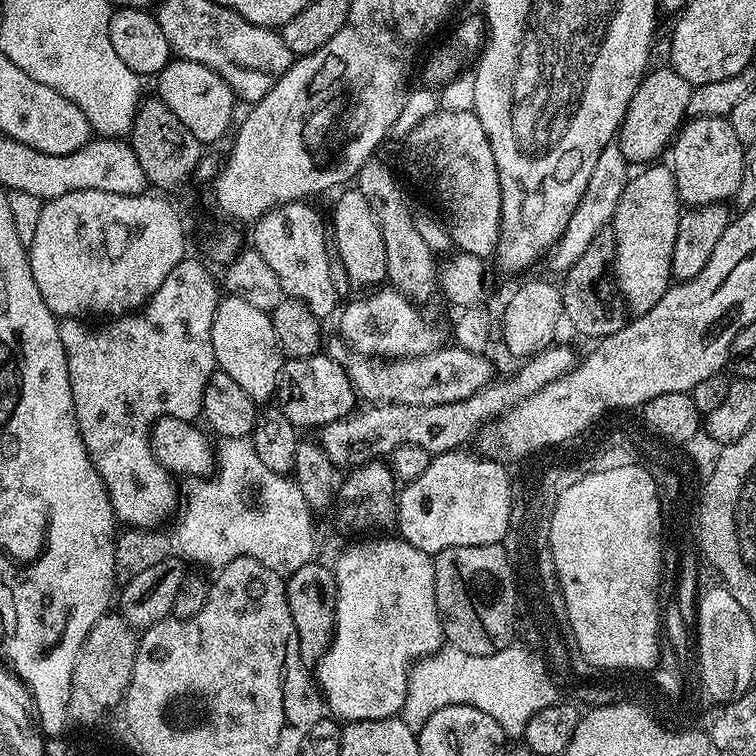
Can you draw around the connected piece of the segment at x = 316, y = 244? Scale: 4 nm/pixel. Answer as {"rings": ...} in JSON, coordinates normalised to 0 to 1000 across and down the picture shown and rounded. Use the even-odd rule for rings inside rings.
{"rings":[[[393,267],[389,270],[374,270],[373,272],[368,272],[366,275],[360,275],[357,279],[349,284],[345,291],[337,292],[336,300],[339,302],[333,307],[333,317],[332,321],[336,324],[340,333],[347,336],[347,341],[352,341],[352,348],[357,351],[357,357],[362,357],[362,362],[368,362],[368,373],[373,377],[377,384],[377,388],[382,393],[389,396],[397,396],[399,401],[403,402],[405,406],[410,409],[422,421],[431,421],[431,418],[437,417],[439,413],[443,414],[447,407],[447,396],[443,389],[443,384],[440,380],[440,374],[437,373],[435,366],[435,343],[431,341],[431,320],[434,317],[434,312],[431,311],[431,291],[422,286],[421,282],[417,280],[415,276],[411,275],[411,269],[407,267]]]}

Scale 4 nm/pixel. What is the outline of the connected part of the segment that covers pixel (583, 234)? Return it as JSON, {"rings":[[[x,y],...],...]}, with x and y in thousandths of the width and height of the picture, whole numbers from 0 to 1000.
{"rings":[[[811,188],[800,194],[796,204],[792,205],[791,216],[786,220],[784,229],[780,230],[780,239],[776,242],[775,251],[771,253],[770,262],[766,263],[765,272],[754,286],[742,315],[728,331],[725,343],[728,341],[729,352],[738,357],[737,361],[749,360],[770,339],[787,310],[808,295],[815,272],[832,237],[832,214],[823,204],[819,192]]]}

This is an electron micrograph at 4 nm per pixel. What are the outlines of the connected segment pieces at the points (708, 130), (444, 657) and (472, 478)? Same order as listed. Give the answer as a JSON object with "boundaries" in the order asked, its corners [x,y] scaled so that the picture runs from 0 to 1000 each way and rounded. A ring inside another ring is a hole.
{"boundaries":[[[[955,153],[911,157],[894,176],[886,196],[886,221],[894,237],[899,265],[910,272],[967,266],[981,241],[985,194],[976,177],[971,177],[967,157]]],[[[587,854],[582,861],[558,873],[552,873],[546,878],[545,888],[540,890],[540,911],[534,925],[532,951],[537,955],[537,960],[554,966],[563,955],[563,950],[574,944],[574,939],[585,939],[590,934],[606,934],[607,931],[627,934],[648,944],[648,950],[653,950],[653,955],[664,960],[668,975],[688,976],[696,966],[696,955],[701,955],[704,942],[708,942],[709,937],[726,931],[728,927],[730,927],[730,910],[725,910],[725,899],[720,899],[720,889],[714,889],[714,878],[709,878],[709,873],[698,868],[698,862],[671,862],[665,857],[661,862],[647,868],[628,868],[597,854]]],[[[619,595],[578,598],[567,607],[563,622],[553,627],[553,632],[538,636],[528,647],[522,692],[522,697],[529,698],[528,713],[553,728],[575,733],[601,722],[643,722],[646,716],[656,714],[667,704],[672,680],[672,646],[679,636],[663,610],[648,608],[639,601],[628,602],[623,603]]]]}

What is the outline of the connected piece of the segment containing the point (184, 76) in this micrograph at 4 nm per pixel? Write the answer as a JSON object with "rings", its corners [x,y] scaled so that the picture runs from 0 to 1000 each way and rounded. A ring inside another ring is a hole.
{"rings":[[[229,77],[209,97],[204,110],[212,120],[208,122],[209,131],[225,140],[230,156],[235,156],[235,161],[241,161],[241,167],[246,167],[246,172],[251,172],[251,177],[257,177],[257,183],[262,183],[266,192],[275,193],[284,185],[294,184],[296,179],[303,179],[308,168],[307,147],[311,146],[312,138],[315,139],[315,128],[295,103],[276,87],[259,81]]]}

